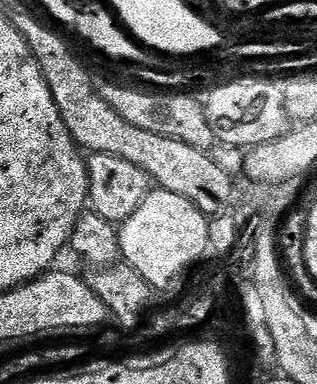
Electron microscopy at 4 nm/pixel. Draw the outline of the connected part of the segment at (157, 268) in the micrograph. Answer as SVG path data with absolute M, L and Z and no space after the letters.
M152 188L141 207L118 226L122 260L139 272L141 279L148 281L156 294L178 294L184 288L182 277L209 253L208 222L207 214L189 203L189 199L173 195L173 191Z

